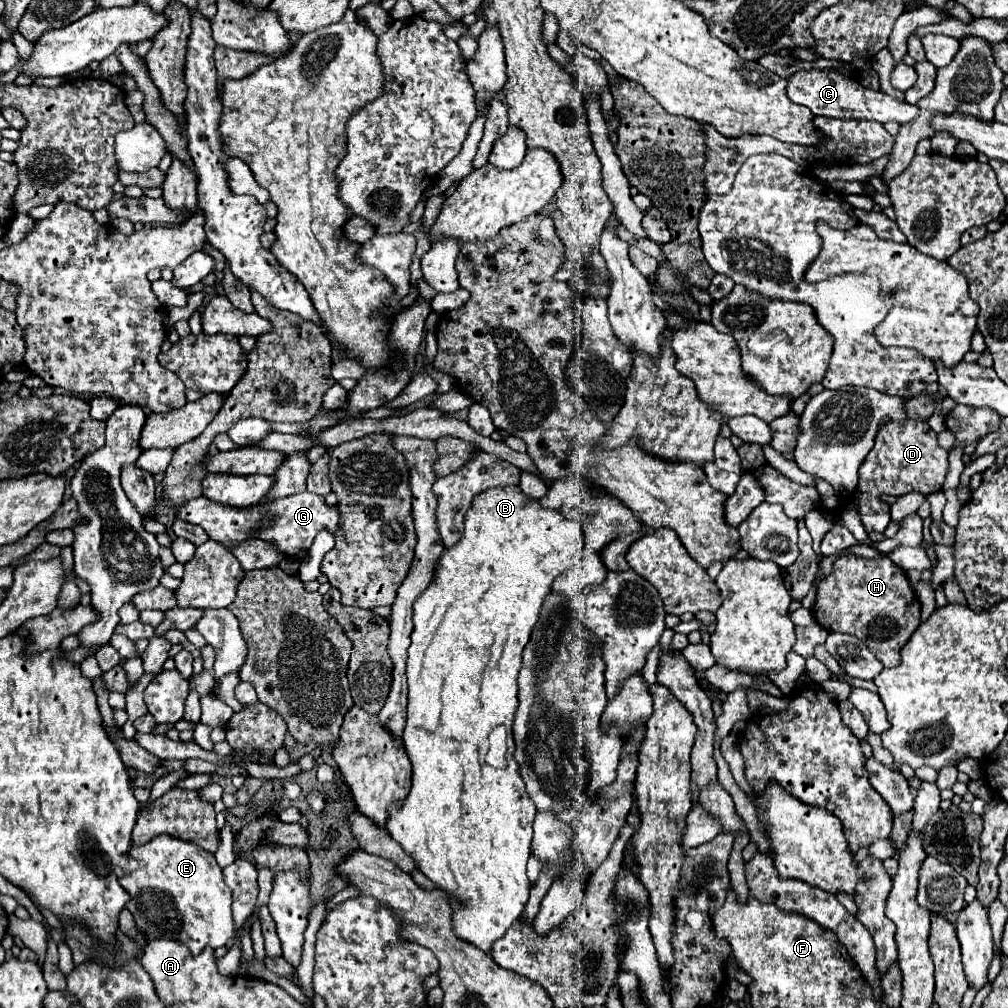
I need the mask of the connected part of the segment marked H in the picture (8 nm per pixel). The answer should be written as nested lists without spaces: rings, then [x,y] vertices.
[[[844,554],[834,560],[832,572],[818,582],[818,596],[812,614],[828,632],[858,636],[884,668],[894,668],[900,664],[902,646],[920,624],[920,602],[910,588],[906,574],[888,556],[864,558]]]

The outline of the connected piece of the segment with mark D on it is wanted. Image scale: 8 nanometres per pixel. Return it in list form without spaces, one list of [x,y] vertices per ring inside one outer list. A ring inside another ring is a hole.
[[[890,420],[874,442],[874,448],[860,466],[860,482],[848,502],[858,500],[858,510],[866,532],[884,532],[890,524],[888,506],[880,500],[882,494],[904,496],[920,492],[924,496],[942,490],[948,472],[948,450],[938,446],[938,434],[922,420]]]

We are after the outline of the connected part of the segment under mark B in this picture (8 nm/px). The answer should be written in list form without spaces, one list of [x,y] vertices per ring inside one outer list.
[[[498,486],[498,488],[484,490],[474,498],[470,510],[466,512],[466,528],[464,528],[462,538],[458,540],[458,544],[444,550],[444,556],[438,560],[438,572],[434,574],[430,586],[414,602],[414,632],[412,632],[412,644],[408,648],[408,666],[406,666],[408,724],[404,726],[404,732],[402,732],[406,752],[412,760],[412,786],[410,786],[406,800],[402,800],[402,804],[394,804],[394,808],[390,808],[390,820],[386,820],[386,830],[414,858],[420,872],[424,872],[440,890],[446,890],[452,896],[454,932],[484,952],[490,952],[492,944],[498,938],[502,938],[506,934],[506,930],[520,918],[520,914],[528,902],[528,892],[530,892],[530,880],[526,876],[526,860],[530,856],[532,822],[536,816],[536,808],[534,808],[534,802],[530,800],[530,796],[526,794],[526,786],[518,774],[518,763],[513,757],[515,743],[512,734],[514,712],[518,708],[516,678],[522,668],[522,650],[530,640],[530,632],[538,620],[540,604],[542,604],[544,596],[550,592],[554,578],[578,562],[578,554],[580,554],[582,546],[584,546],[584,530],[578,522],[562,516],[558,510],[542,508],[540,502],[528,498],[520,490],[520,486]]]

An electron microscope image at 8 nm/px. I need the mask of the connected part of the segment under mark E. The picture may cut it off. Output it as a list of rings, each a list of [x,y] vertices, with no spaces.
[[[158,836],[144,846],[132,846],[126,856],[138,862],[138,868],[134,872],[128,872],[120,878],[122,888],[130,894],[126,908],[134,914],[136,926],[142,928],[148,938],[166,938],[182,942],[196,956],[204,946],[220,948],[234,936],[232,892],[224,882],[222,868],[218,866],[214,854],[186,840],[174,840],[174,836]]]

